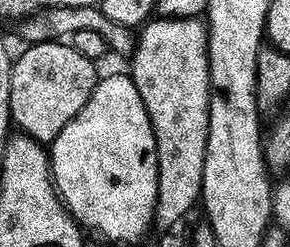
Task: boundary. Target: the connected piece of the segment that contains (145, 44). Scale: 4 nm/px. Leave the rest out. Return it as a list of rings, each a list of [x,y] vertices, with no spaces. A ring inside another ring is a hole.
[[[153,18],[141,28],[131,54],[130,76],[144,101],[152,123],[157,145],[157,205],[154,208],[153,228],[170,230],[201,198],[203,187],[204,151],[208,139],[210,110],[210,64],[207,61],[207,30],[201,18]]]

